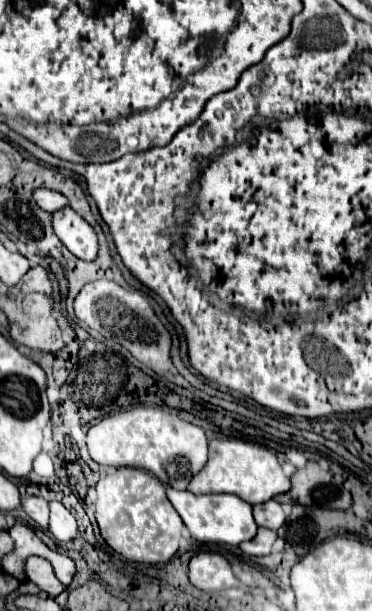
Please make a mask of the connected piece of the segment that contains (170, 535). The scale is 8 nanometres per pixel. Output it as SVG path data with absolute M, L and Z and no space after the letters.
M111 468L97 482L95 506L101 538L123 558L141 564L163 564L179 550L183 520L167 500L165 486L151 472L139 468Z

